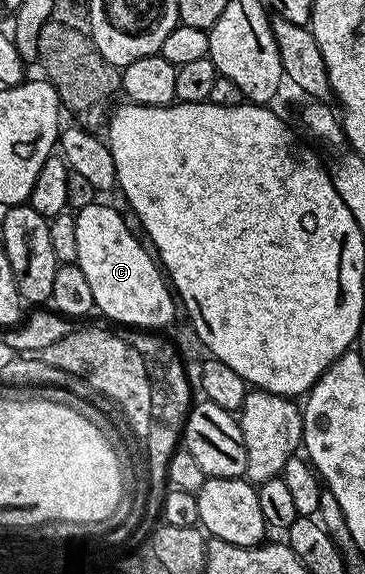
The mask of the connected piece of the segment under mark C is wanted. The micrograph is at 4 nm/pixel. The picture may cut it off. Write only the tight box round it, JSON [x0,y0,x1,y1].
[75,201,175,329]

